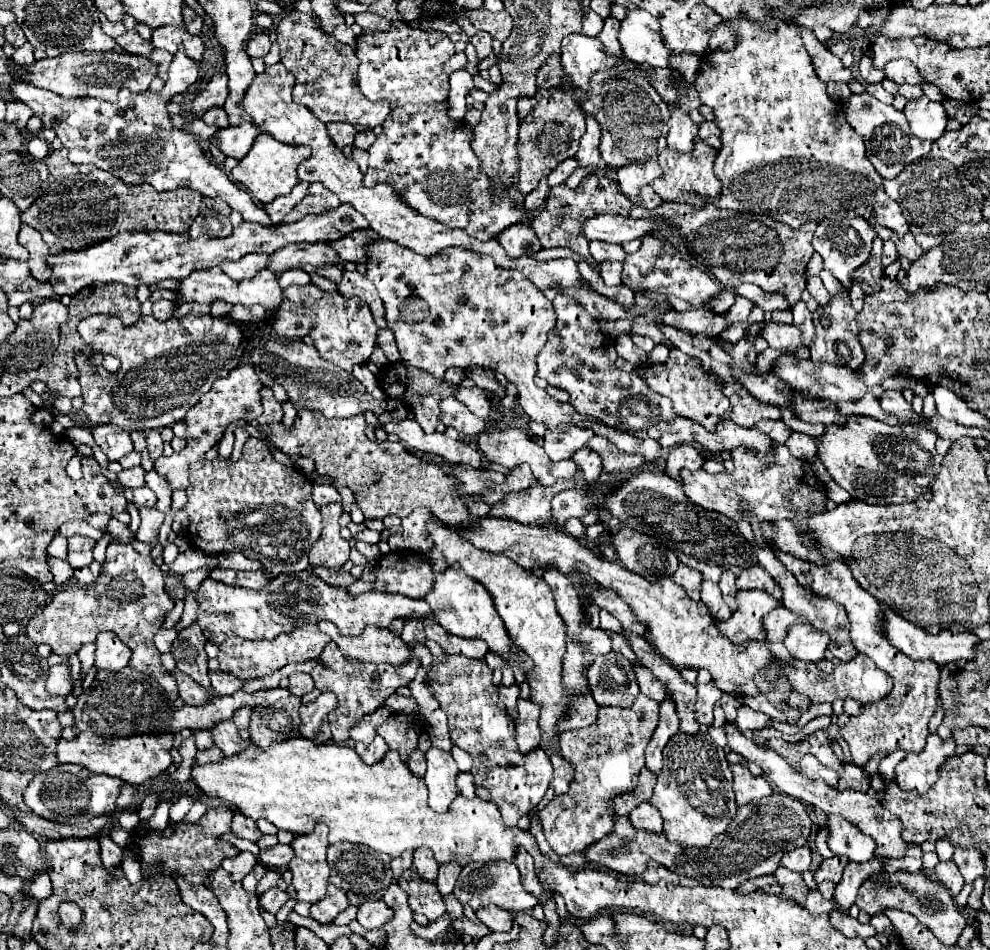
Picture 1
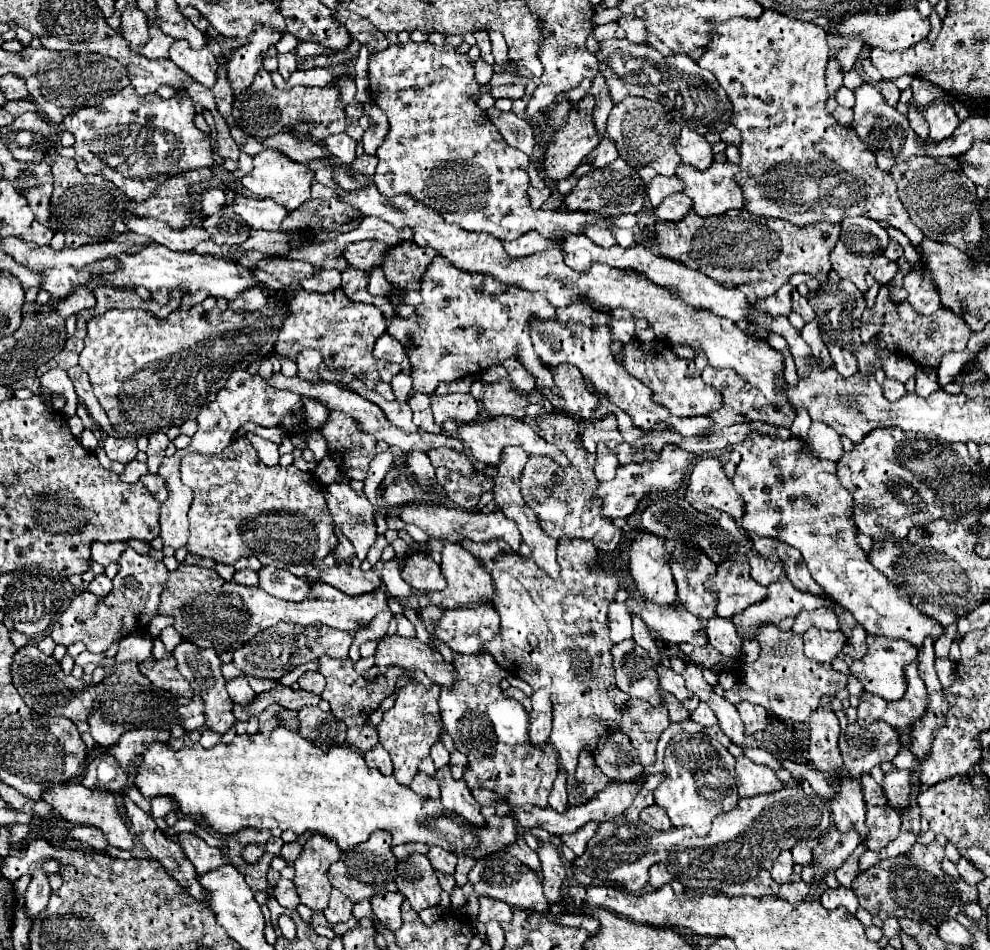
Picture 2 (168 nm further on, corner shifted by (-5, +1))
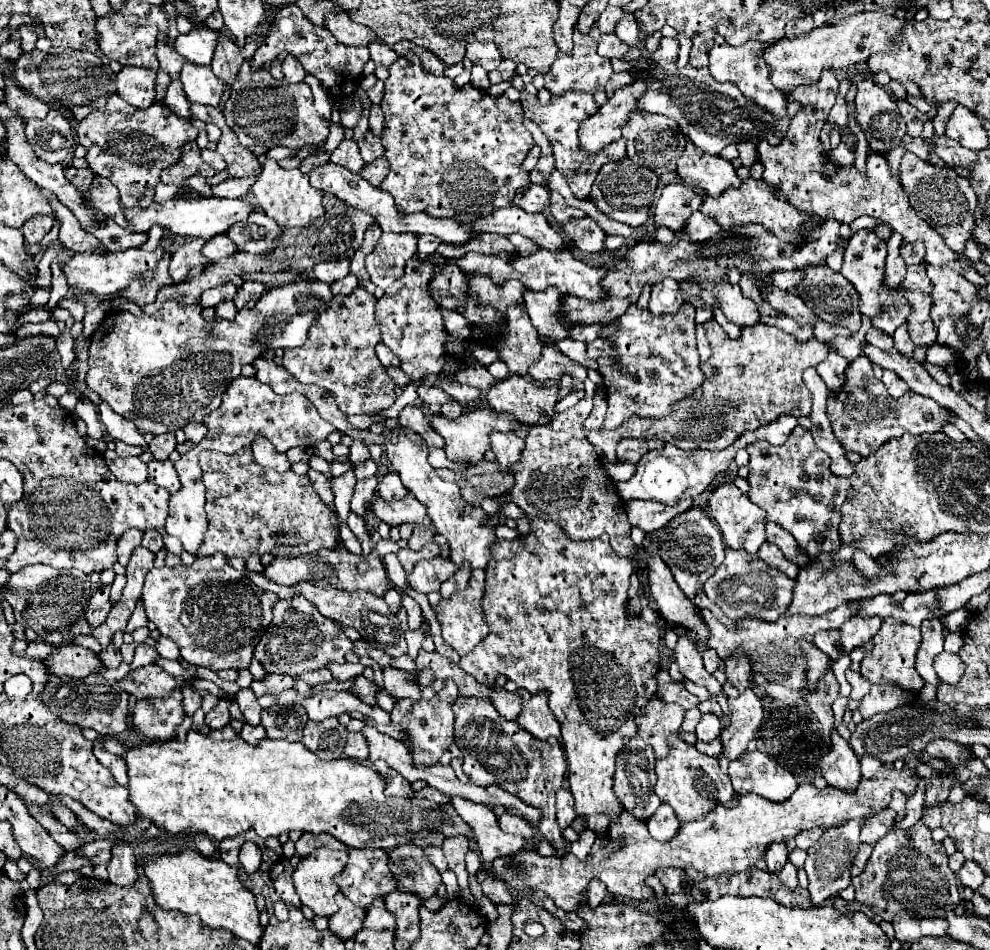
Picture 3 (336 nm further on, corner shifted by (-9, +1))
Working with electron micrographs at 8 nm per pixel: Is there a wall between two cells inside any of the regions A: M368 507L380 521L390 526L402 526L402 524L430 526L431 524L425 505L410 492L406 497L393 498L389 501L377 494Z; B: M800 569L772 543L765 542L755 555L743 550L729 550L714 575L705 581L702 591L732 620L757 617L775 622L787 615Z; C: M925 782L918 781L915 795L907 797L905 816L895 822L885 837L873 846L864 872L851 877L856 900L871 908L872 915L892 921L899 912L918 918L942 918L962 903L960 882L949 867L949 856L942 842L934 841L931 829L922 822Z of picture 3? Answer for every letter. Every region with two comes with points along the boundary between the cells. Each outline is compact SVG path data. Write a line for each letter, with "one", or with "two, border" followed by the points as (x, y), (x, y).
A: one
B: two, border (756, 554), (767, 564), (773, 565), (791, 577), (796, 578)
C: two, border (920, 820), (904, 830), (894, 827)

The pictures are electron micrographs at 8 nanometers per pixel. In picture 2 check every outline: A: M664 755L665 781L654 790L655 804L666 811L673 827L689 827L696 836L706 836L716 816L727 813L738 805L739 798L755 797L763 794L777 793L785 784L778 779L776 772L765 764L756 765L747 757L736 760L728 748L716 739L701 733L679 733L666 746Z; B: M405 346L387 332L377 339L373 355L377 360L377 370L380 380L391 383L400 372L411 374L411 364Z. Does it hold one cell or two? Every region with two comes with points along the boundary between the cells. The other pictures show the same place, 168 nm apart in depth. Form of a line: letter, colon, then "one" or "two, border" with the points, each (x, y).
A: two, border (737, 760), (734, 764), (734, 783), (739, 797)
B: two, border (377, 360), (384, 358), (395, 362), (401, 371)

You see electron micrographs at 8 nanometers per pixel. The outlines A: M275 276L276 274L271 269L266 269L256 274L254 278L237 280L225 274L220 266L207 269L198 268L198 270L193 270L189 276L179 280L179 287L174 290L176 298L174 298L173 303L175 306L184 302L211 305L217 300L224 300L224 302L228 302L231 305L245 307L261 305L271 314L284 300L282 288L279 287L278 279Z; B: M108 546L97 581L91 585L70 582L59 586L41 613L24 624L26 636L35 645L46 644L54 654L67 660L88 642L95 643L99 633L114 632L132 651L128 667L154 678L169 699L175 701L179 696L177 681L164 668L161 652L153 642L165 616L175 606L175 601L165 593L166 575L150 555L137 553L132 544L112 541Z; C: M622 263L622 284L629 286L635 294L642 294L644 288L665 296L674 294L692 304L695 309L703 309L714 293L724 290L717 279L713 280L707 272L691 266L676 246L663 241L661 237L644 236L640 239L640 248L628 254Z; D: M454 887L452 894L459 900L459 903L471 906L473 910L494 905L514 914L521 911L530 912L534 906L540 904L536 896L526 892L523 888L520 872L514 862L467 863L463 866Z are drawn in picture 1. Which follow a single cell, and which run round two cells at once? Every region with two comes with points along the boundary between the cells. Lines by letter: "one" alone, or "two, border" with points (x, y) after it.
A: one
B: one
C: one
D: one

